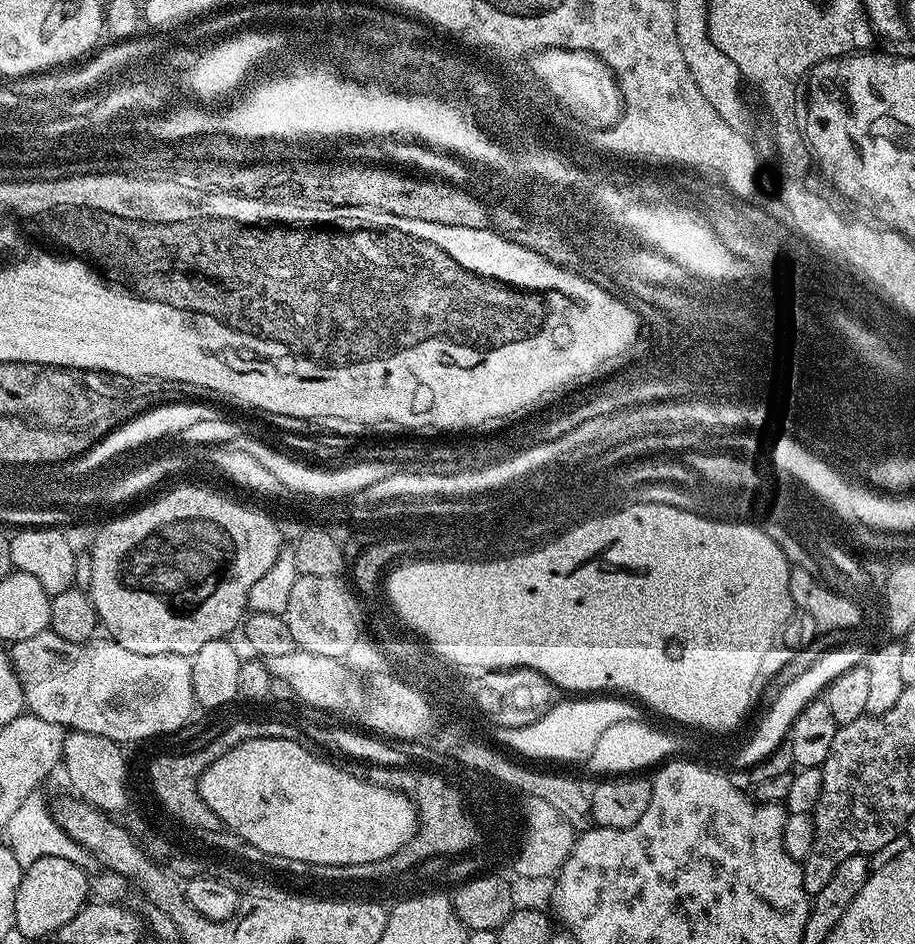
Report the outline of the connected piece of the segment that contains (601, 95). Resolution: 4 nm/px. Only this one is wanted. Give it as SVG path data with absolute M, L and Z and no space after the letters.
M546 48L531 55L532 66L535 74L542 80L541 83L556 89L559 94L566 93L568 104L589 119L600 120L600 124L610 122L618 110L618 96L612 84L612 78L598 64L590 58L590 52L572 51L569 48Z

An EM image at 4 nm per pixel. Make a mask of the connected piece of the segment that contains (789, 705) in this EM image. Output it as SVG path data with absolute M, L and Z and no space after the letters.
M855 646L839 648L818 658L818 662L814 662L814 666L810 666L810 670L806 670L806 674L801 674L795 682L790 682L790 686L786 686L786 690L782 690L782 694L778 694L778 702L774 702L774 706L770 706L763 713L764 717L761 718L756 733L749 738L748 745L736 756L737 766L744 770L751 769L752 765L757 764L762 758L766 758L775 748L781 747L785 743L794 718L798 718L798 714L802 714L804 707L811 700L817 699L828 684L834 682L834 678L838 678L838 674L846 674L846 670L865 663L865 660L865 649L855 648Z

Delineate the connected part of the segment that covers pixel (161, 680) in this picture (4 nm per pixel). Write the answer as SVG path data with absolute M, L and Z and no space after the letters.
M51 630L42 634L34 634L34 638L22 638L11 645L12 669L16 671L18 682L22 686L24 703L27 711L44 718L46 722L61 724L65 729L74 732L89 732L102 738L110 738L121 746L128 746L131 740L148 740L151 736L168 736L176 732L188 719L192 720L197 711L196 695L194 694L194 678L192 677L192 661L182 654L134 654L134 650L126 650L126 646L118 646L110 638L93 638L85 644L66 642L66 638L58 638Z

